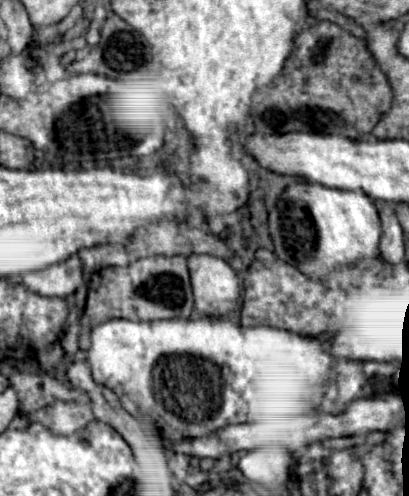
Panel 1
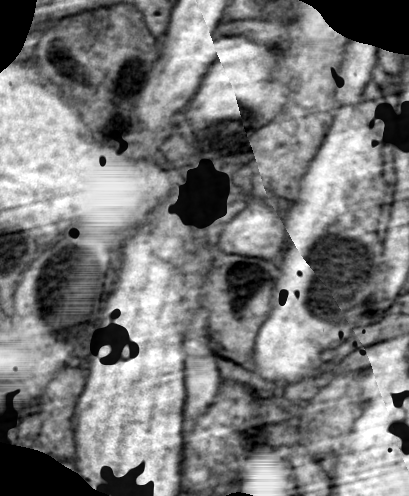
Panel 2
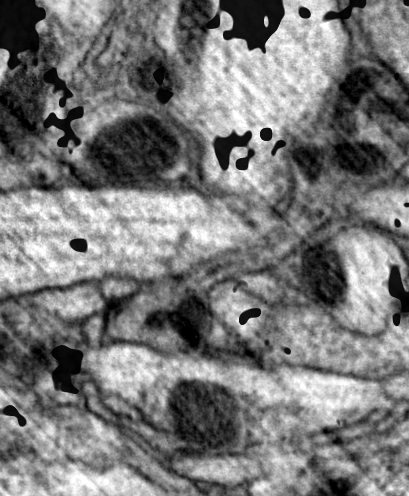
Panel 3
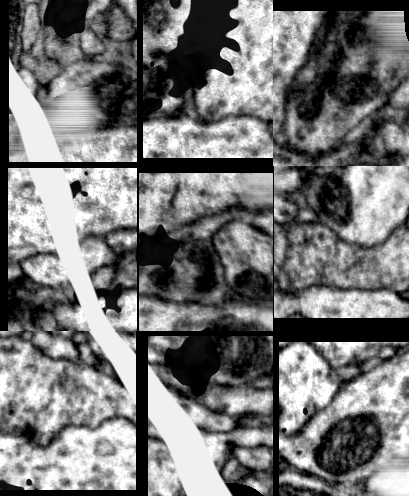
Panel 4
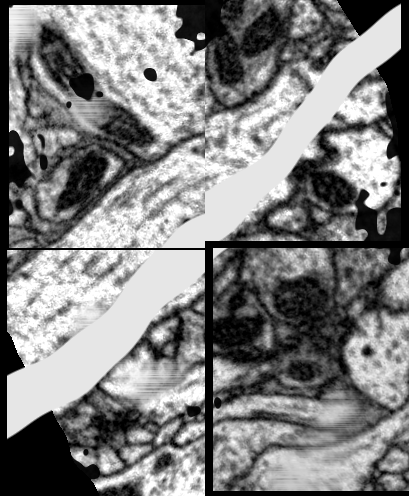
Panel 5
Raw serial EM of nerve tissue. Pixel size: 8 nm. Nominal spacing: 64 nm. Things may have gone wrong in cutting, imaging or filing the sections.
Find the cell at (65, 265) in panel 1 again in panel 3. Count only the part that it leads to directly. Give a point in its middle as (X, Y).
(74, 305)

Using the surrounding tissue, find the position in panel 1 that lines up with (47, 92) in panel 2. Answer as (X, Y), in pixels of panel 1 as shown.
(287, 46)

